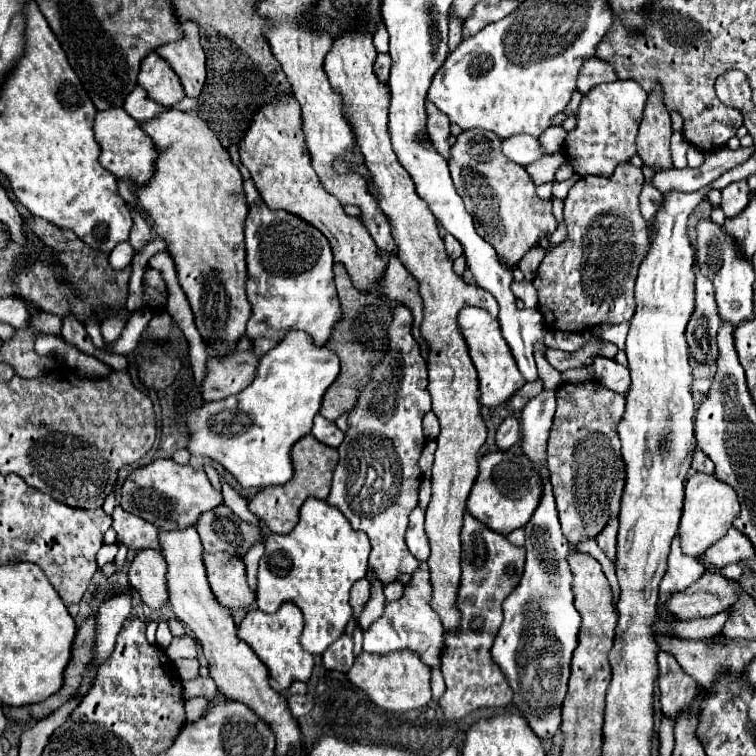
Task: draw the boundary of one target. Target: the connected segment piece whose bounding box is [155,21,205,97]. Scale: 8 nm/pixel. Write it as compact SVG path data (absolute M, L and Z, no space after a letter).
M193 21L179 23L183 39L157 47L155 51L175 69L187 97L199 97L205 83L205 51L199 45L199 27Z

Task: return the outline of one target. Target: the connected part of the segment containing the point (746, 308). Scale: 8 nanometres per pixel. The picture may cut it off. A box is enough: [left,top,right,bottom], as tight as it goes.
[697,219,753,325]

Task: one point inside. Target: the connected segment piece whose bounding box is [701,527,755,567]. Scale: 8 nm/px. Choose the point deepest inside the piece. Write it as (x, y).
(734, 546)

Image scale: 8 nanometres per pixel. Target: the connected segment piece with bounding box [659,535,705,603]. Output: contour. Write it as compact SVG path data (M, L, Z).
M675 535L673 543L671 543L671 553L669 553L669 569L659 585L659 589L661 589L659 601L663 603L671 593L687 589L703 573L705 573L705 569L697 559L681 553L681 539L679 539L679 535Z

